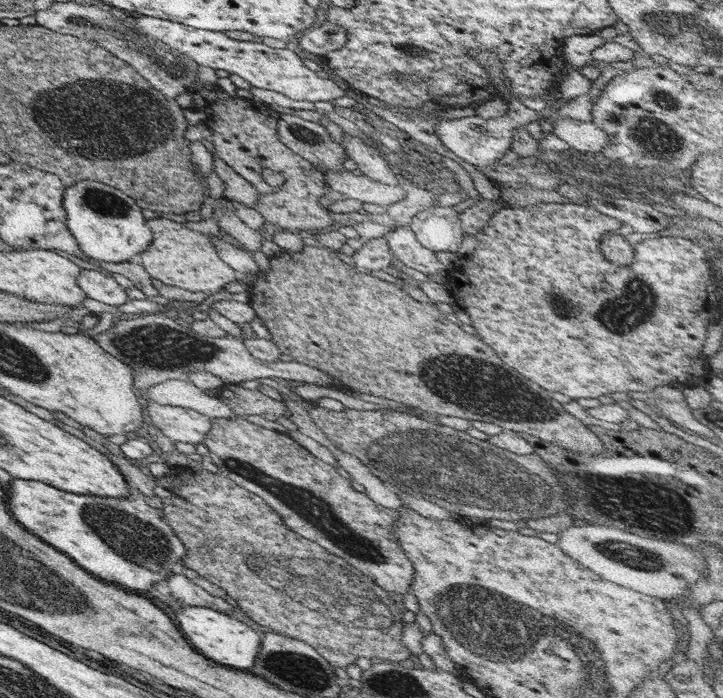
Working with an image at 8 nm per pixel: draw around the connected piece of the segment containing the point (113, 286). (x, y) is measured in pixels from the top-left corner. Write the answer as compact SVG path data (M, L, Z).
M83 269L77 279L77 284L88 298L94 298L98 302L116 307L128 302L126 290L116 280L105 276L103 273Z

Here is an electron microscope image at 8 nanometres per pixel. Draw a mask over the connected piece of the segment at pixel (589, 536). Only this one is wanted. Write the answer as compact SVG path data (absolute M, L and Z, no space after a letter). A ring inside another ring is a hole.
M572 524L558 534L557 544L566 554L604 579L639 593L669 601L686 594L686 588L694 584L706 570L704 558L698 552L692 552L674 542L646 539L629 533L602 524ZM651 552L656 552L658 556ZM641 554L646 554L646 557Z

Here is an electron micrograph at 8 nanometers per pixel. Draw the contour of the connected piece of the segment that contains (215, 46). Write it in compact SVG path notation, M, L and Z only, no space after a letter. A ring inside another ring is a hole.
M135 15L136 22L132 28L138 32L144 32L146 36L152 36L169 48L196 60L200 66L208 66L215 70L226 70L230 74L238 74L256 88L266 88L280 92L294 100L308 100L308 102L330 102L334 98L346 95L337 83L332 79L320 78L316 72L302 63L292 50L279 50L270 48L258 39L252 41L241 41L228 37L226 33L211 30L197 29L175 23L169 20L159 19L146 15Z

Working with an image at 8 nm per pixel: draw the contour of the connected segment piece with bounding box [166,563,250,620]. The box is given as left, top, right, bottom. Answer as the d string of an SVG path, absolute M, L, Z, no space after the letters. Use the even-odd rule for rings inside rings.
M182 563L176 564L176 566L172 568L175 574L170 574L170 576L166 578L168 586L170 586L170 590L172 590L172 594L174 594L178 600L186 602L188 606L204 606L224 614L238 614L240 620L242 620L242 618L244 618L244 620L250 620L250 617L248 617L240 607L230 605L222 595L219 596L194 584L192 580L183 574L184 567L185 565Z

